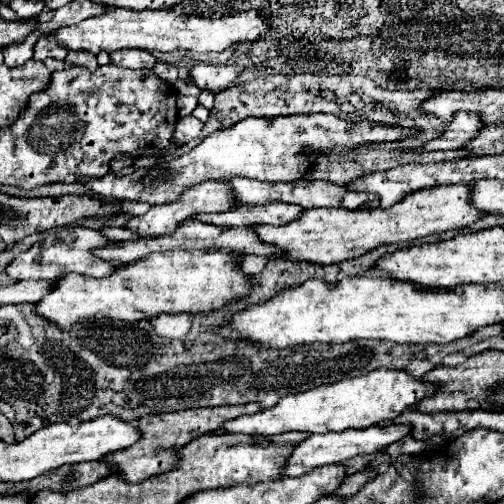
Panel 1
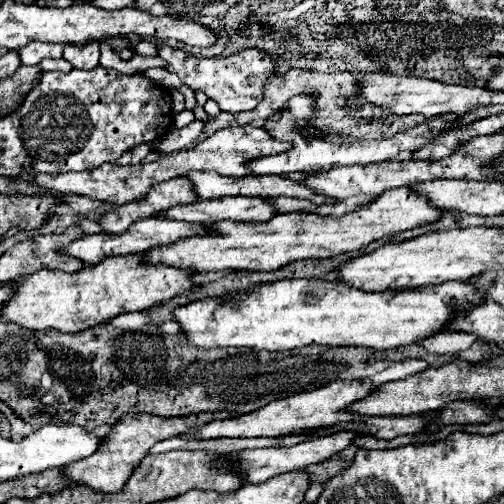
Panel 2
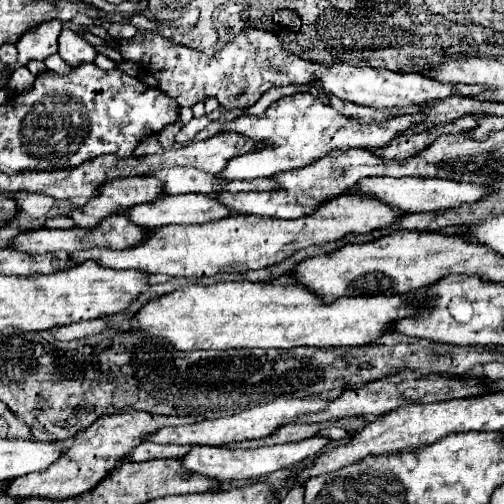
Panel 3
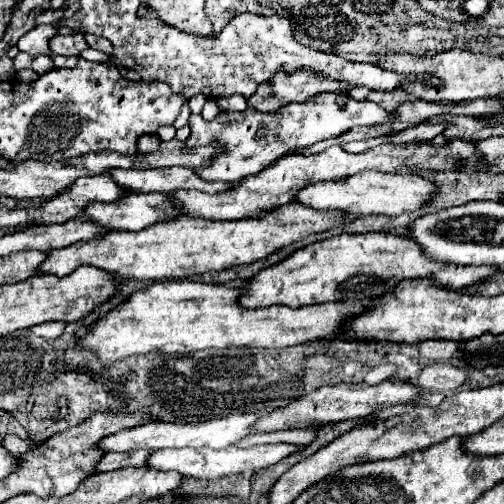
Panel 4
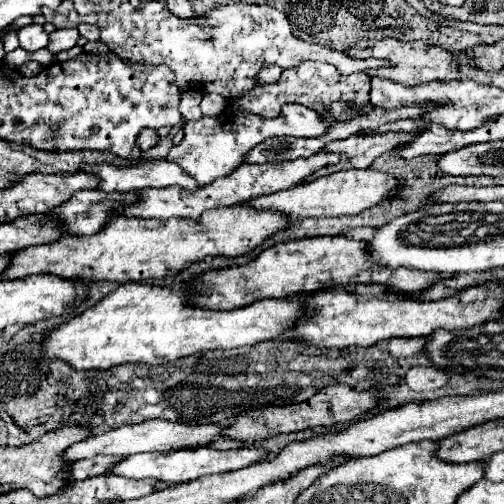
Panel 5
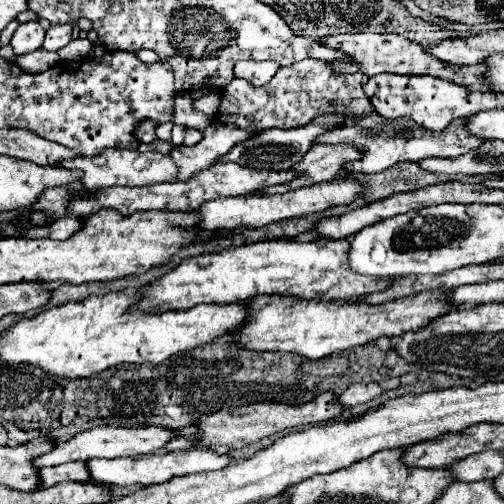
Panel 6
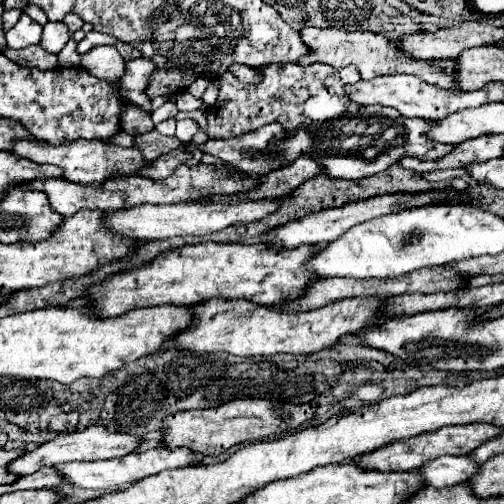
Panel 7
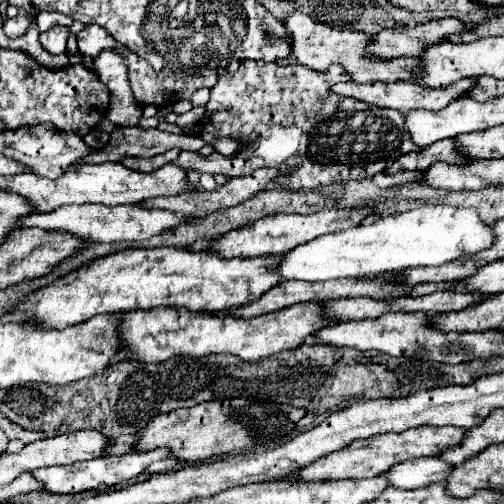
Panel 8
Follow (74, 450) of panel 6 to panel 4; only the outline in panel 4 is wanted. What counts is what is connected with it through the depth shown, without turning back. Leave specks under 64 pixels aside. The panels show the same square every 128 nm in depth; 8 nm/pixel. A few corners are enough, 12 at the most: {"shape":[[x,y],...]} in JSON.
{"shape":[[258,414],[196,424],[150,422],[106,436],[106,452],[226,448]]}

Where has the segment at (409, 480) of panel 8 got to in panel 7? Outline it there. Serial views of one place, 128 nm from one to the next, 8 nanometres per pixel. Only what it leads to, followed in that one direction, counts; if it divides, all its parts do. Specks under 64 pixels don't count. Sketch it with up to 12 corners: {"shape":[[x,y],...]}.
{"shape":[[440,456],[418,472],[428,486],[468,482],[480,464],[468,456]]}

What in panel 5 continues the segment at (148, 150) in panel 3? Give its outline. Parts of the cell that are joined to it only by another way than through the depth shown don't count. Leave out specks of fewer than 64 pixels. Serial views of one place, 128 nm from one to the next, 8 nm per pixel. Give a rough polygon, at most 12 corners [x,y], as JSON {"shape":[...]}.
{"shape":[[142,130],[138,136],[140,150],[158,144],[156,130]]}

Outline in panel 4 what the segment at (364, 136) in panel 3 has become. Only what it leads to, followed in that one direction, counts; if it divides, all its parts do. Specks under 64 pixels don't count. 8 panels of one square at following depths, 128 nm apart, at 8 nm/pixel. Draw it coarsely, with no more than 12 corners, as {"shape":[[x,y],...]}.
{"shape":[[318,94],[278,112],[192,114],[188,148],[226,152],[202,180],[240,182],[356,126],[390,122],[374,102]]}

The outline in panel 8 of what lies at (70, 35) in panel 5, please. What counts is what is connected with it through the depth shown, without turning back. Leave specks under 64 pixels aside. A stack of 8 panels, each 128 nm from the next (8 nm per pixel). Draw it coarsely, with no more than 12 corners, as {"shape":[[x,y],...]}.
{"shape":[[54,26],[40,32],[50,54],[64,54],[70,28]]}

